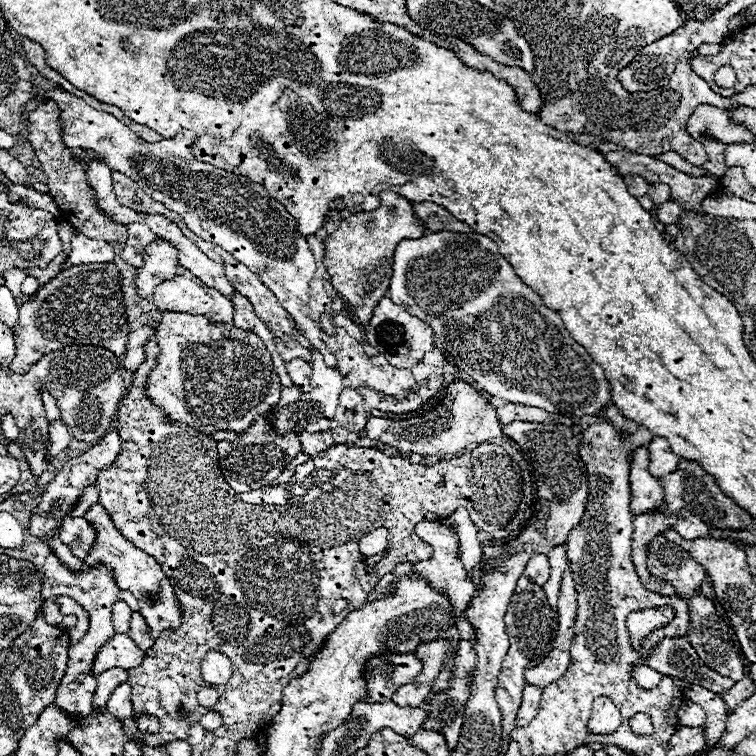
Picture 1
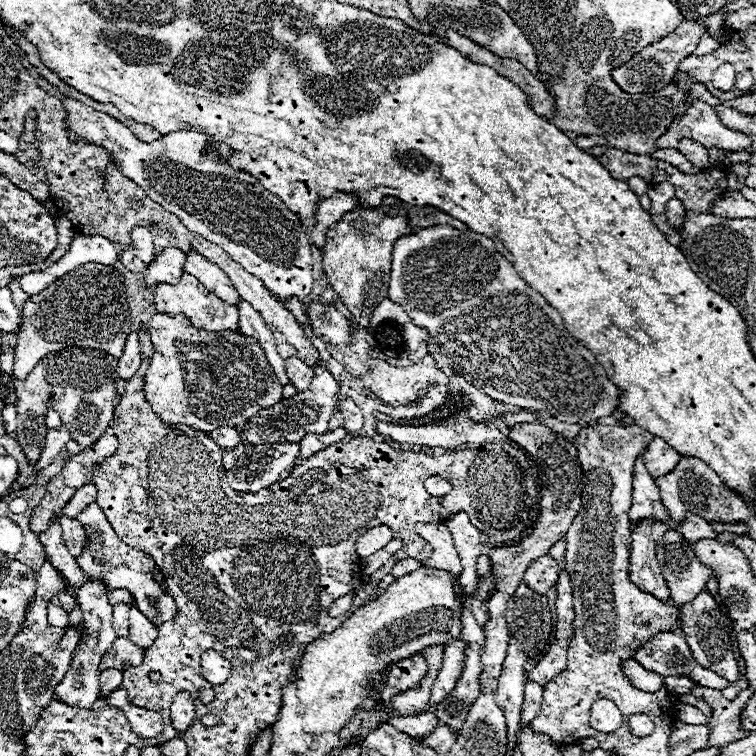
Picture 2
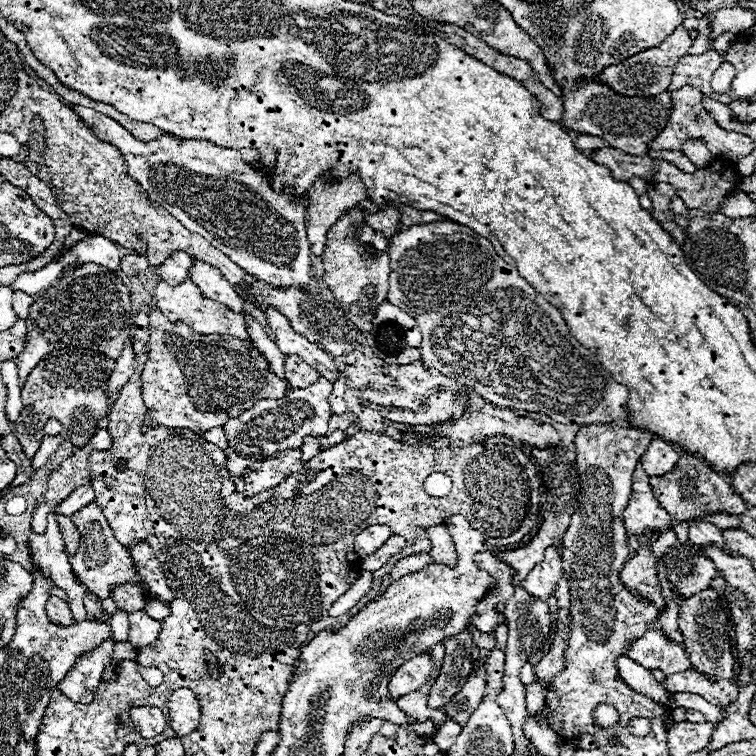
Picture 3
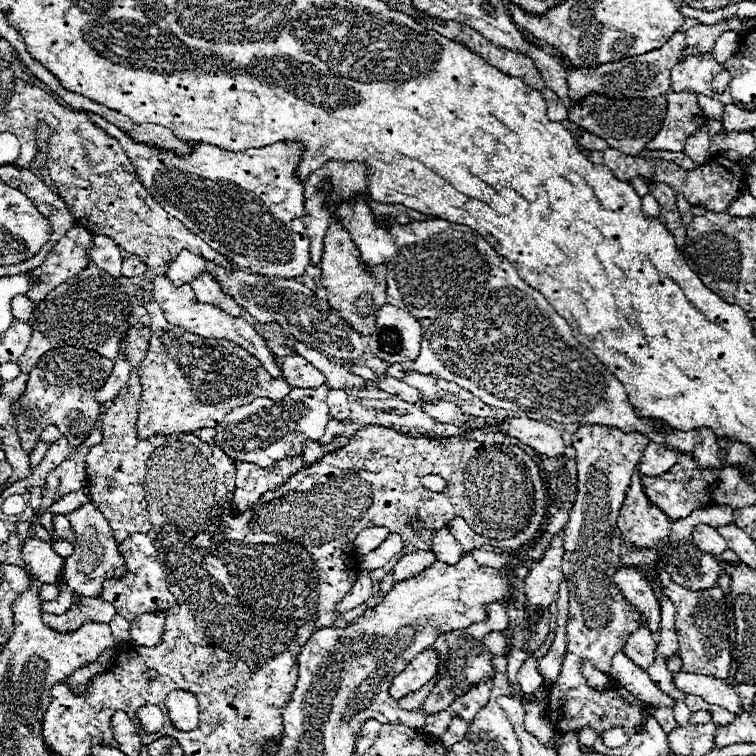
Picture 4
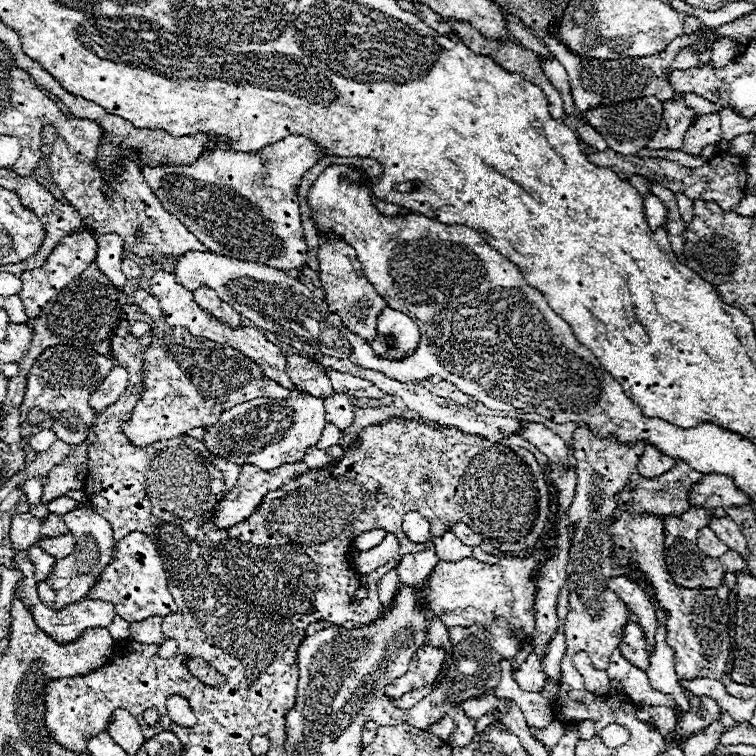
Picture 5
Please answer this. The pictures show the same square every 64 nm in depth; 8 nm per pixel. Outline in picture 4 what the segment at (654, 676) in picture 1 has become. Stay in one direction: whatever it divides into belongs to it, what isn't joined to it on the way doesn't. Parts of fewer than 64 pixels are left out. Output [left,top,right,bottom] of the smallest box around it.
[612,652,674,707]

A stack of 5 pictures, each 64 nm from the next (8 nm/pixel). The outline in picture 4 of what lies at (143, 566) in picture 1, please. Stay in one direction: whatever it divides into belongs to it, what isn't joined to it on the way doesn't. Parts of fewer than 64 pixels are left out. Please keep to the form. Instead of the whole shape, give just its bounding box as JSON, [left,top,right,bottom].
[42,502,126,616]

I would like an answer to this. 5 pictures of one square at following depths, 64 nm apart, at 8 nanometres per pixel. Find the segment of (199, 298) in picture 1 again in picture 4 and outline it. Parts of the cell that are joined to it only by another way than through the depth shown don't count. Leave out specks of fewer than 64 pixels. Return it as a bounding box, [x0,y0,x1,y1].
[152,276,284,380]

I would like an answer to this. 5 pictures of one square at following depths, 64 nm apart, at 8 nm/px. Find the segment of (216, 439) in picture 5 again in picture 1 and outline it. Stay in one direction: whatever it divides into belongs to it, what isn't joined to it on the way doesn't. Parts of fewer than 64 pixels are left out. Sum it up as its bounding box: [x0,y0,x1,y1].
[276,330,342,434]

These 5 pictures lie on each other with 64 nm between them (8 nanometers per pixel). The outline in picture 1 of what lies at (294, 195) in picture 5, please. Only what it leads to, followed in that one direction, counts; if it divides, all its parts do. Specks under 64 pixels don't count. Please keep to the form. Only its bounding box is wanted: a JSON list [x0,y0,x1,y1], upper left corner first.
[44,86,338,366]

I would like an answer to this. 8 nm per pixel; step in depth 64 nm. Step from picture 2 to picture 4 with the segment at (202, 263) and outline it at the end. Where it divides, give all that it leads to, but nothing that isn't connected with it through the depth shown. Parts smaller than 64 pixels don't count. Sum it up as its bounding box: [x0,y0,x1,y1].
[192,272,244,318]

